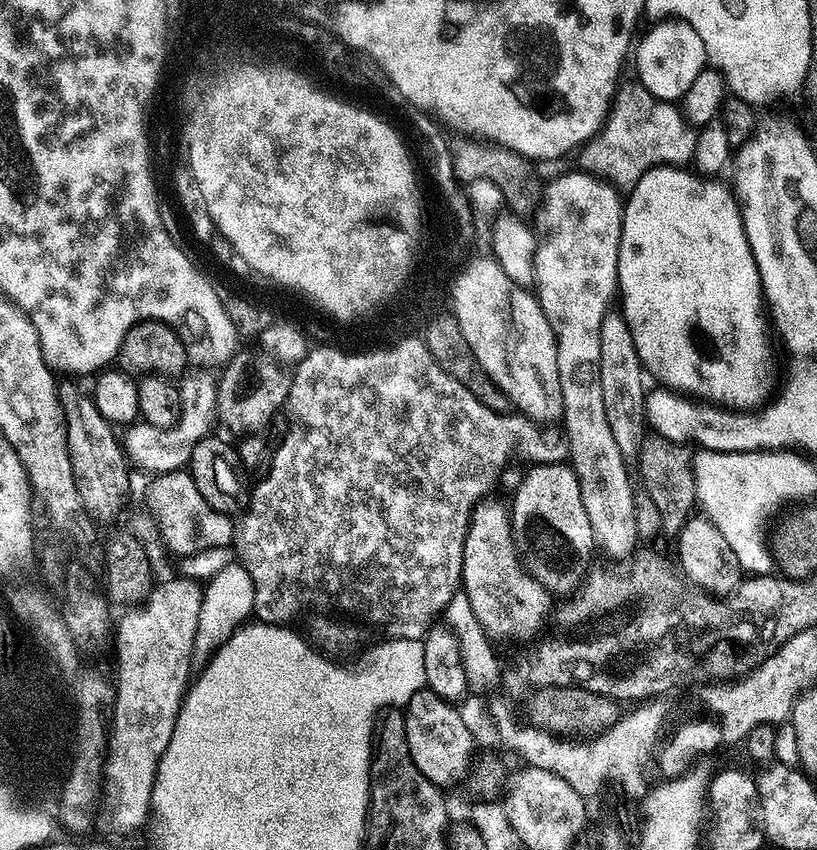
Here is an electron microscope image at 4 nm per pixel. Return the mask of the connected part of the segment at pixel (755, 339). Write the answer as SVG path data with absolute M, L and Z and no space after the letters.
M659 166L649 168L647 172L642 172L640 176L635 177L634 183L636 185L632 188L632 193L629 194L628 200L623 201L622 211L624 213L624 221L622 222L622 234L620 235L620 249L618 250L618 270L616 271L616 282L618 285L618 304L620 300L620 308L624 311L622 322L628 328L628 332L632 335L632 341L636 347L636 356L639 358L643 371L649 377L657 376L661 380L659 382L665 389L671 389L677 394L683 394L685 397L695 398L700 402L711 402L713 405L723 406L729 410L756 410L765 403L766 397L764 395L768 392L768 368L764 365L764 359L768 356L768 336L764 333L764 320L766 324L766 316L762 311L762 289L760 286L760 273L756 267L756 261L752 259L751 255L742 247L742 237L744 234L744 226L739 225L735 220L736 211L732 211L730 206L726 206L726 198L720 187L717 186L715 179L701 178L699 175L682 172L681 167L678 166Z

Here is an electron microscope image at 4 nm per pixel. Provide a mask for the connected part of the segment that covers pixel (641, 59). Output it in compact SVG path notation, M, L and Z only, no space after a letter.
M667 17L653 24L655 25L635 43L632 52L637 74L635 77L639 84L653 94L654 98L674 102L685 95L694 80L705 69L706 54L698 34L685 21L676 17Z

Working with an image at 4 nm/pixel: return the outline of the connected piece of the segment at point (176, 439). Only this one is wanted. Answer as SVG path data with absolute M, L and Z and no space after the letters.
M212 374L185 375L180 388L180 421L172 428L152 428L149 424L137 422L127 425L122 432L124 455L147 474L179 472L194 454L194 446L203 436L209 435L217 423L216 385L217 377Z

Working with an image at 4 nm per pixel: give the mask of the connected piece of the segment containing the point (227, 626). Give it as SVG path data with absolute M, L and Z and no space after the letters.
M233 560L211 577L204 588L202 606L199 607L198 629L195 631L191 652L191 673L198 676L215 655L253 613L253 582L239 561Z

